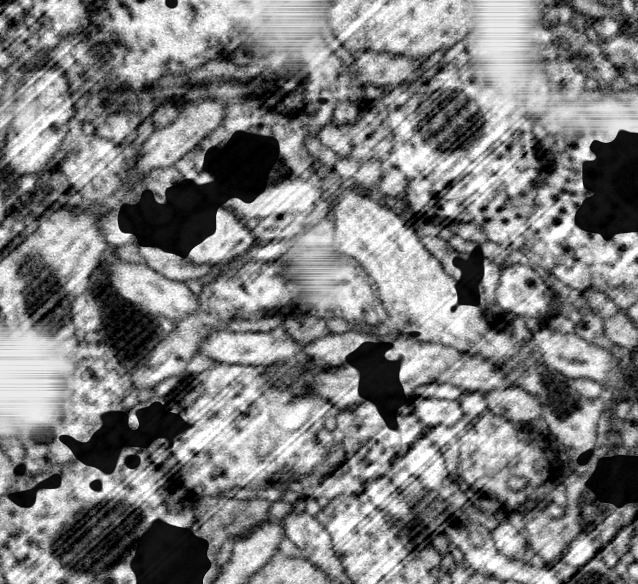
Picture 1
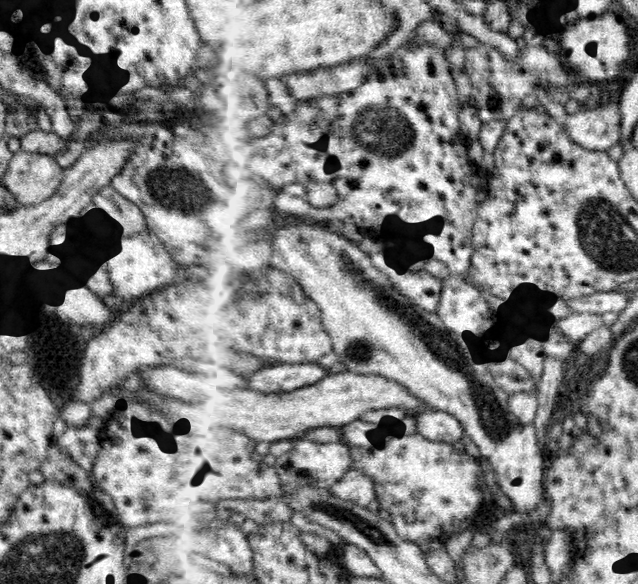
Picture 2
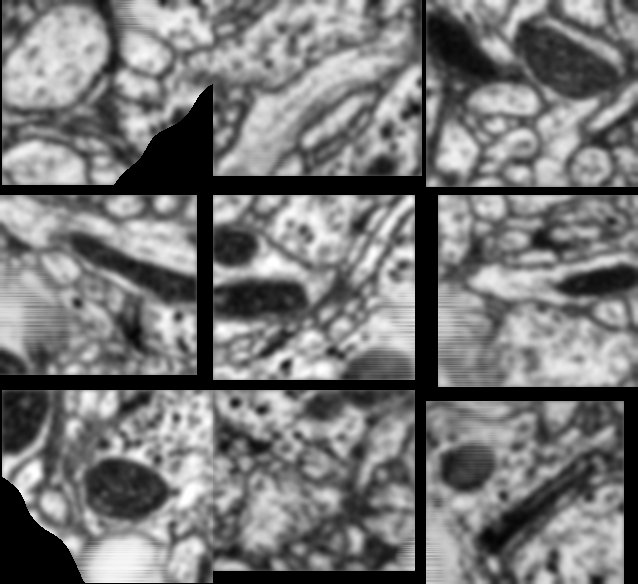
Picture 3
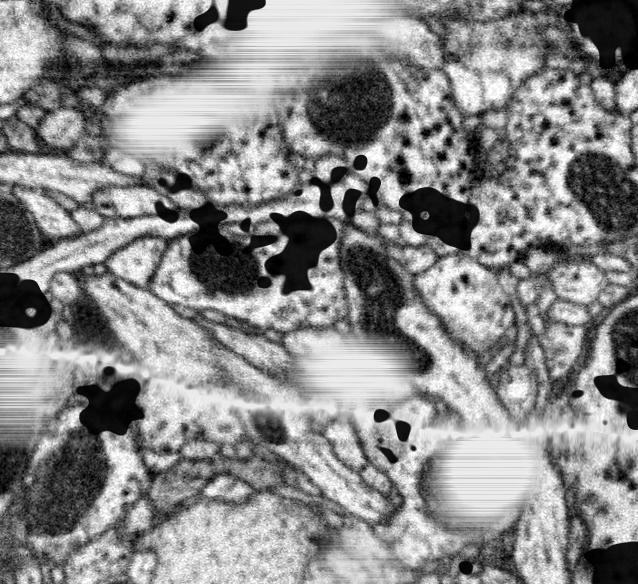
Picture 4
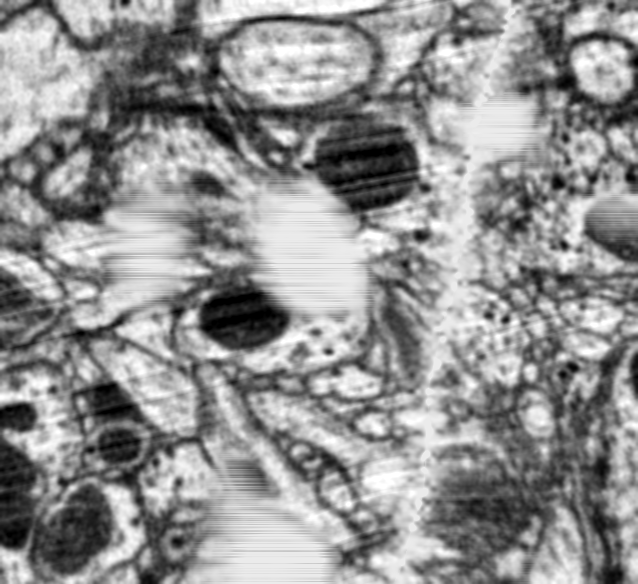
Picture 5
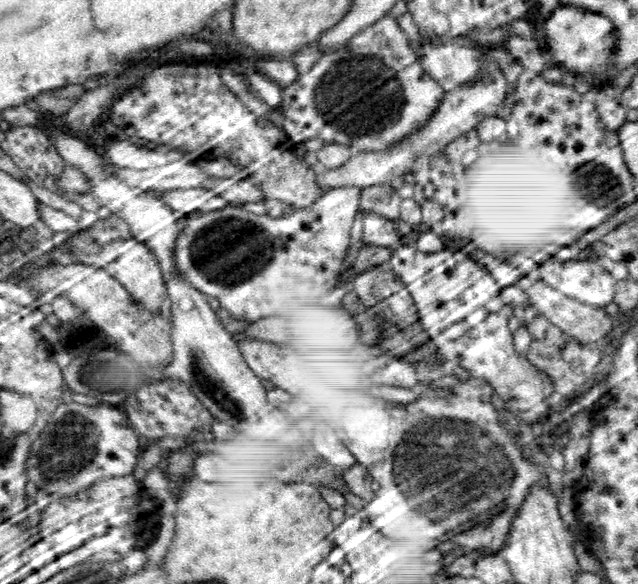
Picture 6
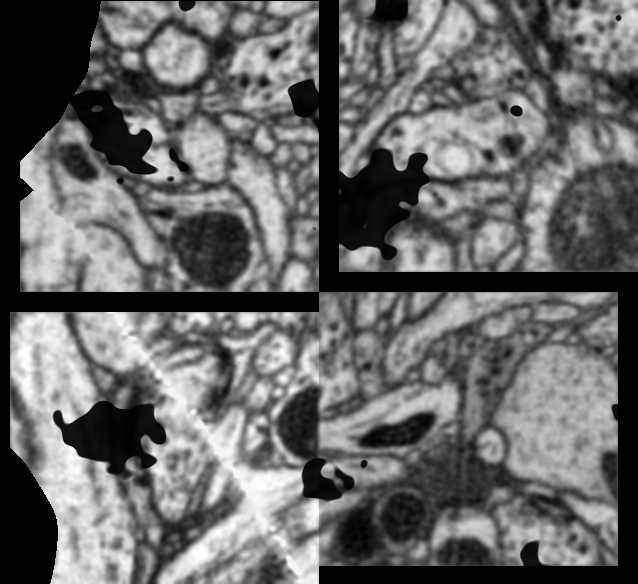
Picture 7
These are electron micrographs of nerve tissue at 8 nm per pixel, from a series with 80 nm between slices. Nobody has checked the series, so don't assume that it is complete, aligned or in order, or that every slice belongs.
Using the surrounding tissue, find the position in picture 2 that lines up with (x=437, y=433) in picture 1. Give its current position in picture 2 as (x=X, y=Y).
(x=371, y=459)

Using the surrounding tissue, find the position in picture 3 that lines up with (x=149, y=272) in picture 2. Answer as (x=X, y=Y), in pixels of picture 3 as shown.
(x=442, y=166)

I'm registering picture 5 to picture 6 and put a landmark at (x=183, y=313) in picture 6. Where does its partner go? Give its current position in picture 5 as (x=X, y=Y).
(x=200, y=375)

